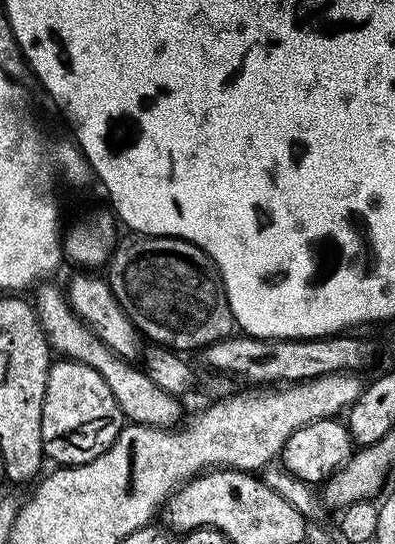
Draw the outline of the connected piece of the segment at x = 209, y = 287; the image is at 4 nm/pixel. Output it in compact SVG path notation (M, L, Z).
M138 235L133 238L135 241L130 241L119 244L115 248L113 257L108 262L108 280L110 283L110 290L114 292L114 298L120 303L120 307L128 315L128 319L136 326L143 338L154 340L153 344L158 347L165 347L175 351L186 351L182 349L198 349L198 351L205 350L207 345L216 343L217 341L225 341L227 337L235 332L236 322L230 304L226 298L226 288L222 282L222 276L218 273L218 267L214 260L206 254L198 245L193 245L192 242L184 240L183 237L152 237L149 235Z

